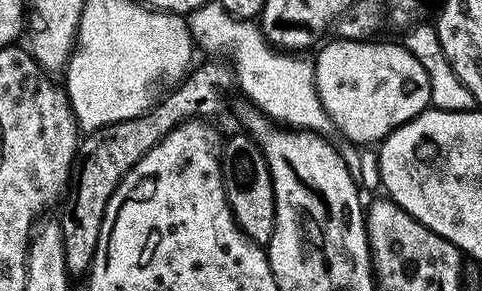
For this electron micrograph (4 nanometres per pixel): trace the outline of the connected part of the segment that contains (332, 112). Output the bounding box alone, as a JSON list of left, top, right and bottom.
[313,39,431,146]

